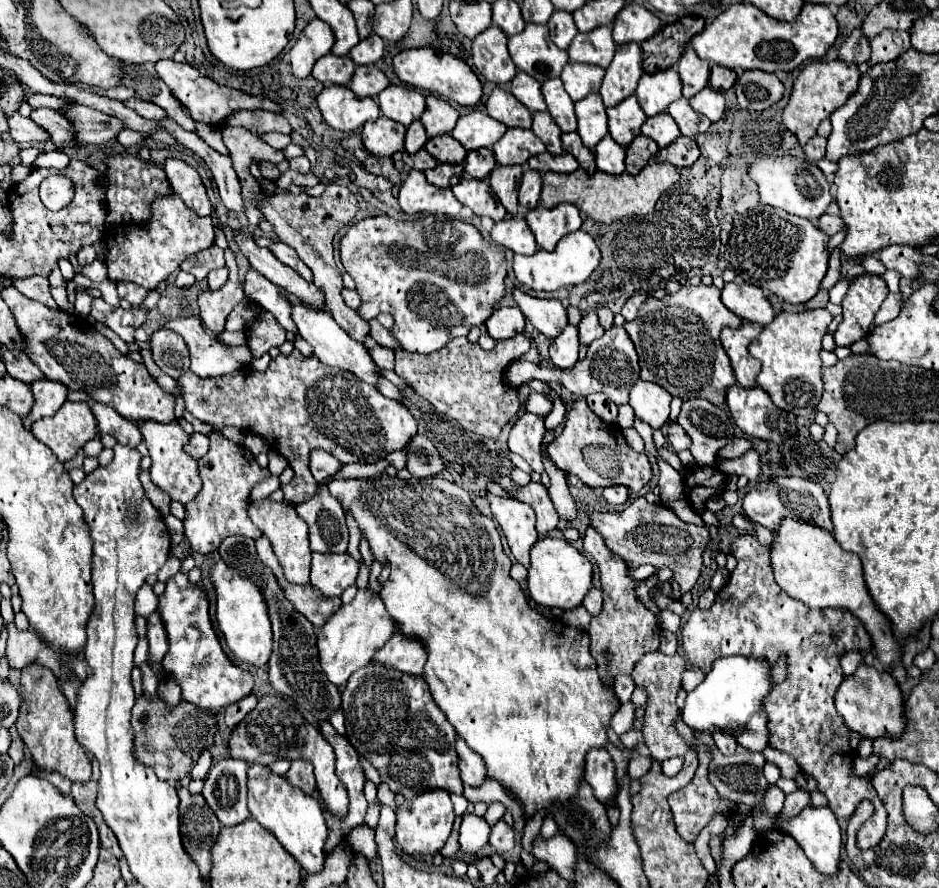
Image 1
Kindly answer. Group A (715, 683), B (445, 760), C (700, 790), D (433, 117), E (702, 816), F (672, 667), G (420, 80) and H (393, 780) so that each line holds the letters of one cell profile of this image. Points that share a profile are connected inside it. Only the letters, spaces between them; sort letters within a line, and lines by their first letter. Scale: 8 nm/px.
A
B H
C E
D
F
G

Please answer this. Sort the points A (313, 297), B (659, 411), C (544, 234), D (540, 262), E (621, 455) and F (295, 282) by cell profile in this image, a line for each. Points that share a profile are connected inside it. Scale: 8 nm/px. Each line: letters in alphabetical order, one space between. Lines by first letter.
A F
B
C
D
E

